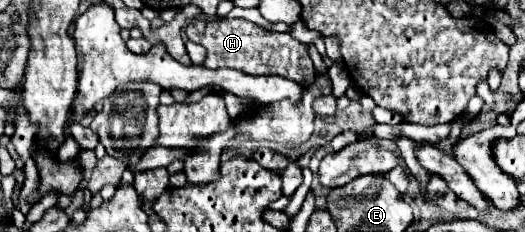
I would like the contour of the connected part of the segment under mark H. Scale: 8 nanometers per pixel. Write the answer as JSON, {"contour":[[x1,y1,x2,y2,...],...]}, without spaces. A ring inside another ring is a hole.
{"contour":[[192,20,188,24,188,38,196,44,202,44,208,50,208,58,204,62,206,68,236,68,246,74,278,74,282,78,294,80,298,84,312,84,316,80,316,70,306,52,306,46,294,40,290,34,268,32,248,20,218,20,204,22]]}

